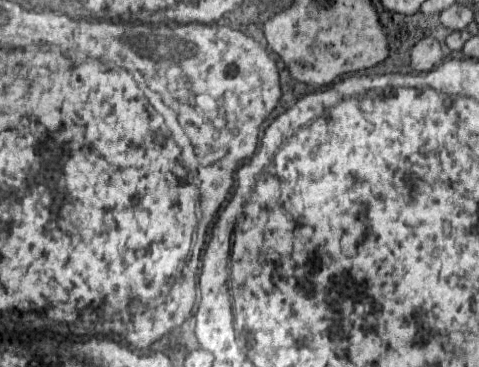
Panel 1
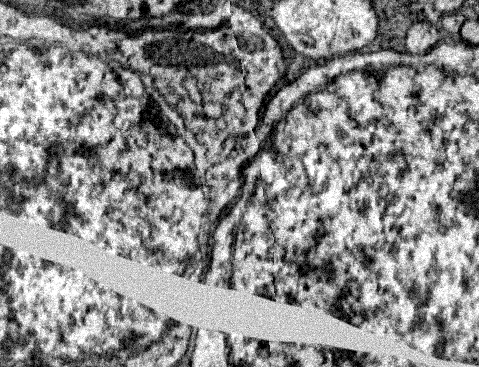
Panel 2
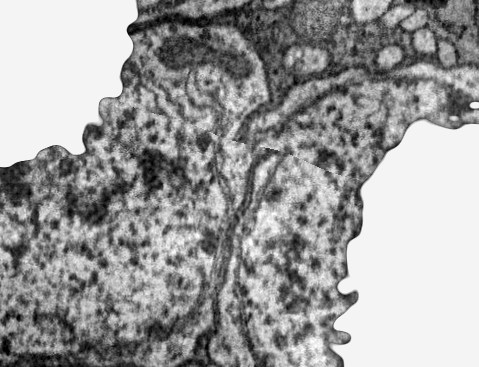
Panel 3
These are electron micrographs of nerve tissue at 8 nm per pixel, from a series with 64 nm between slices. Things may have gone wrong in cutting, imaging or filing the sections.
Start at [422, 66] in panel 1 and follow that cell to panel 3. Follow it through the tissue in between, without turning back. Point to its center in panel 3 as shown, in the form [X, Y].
[390, 57]

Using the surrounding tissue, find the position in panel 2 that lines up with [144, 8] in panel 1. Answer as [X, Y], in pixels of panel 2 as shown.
[147, 12]

